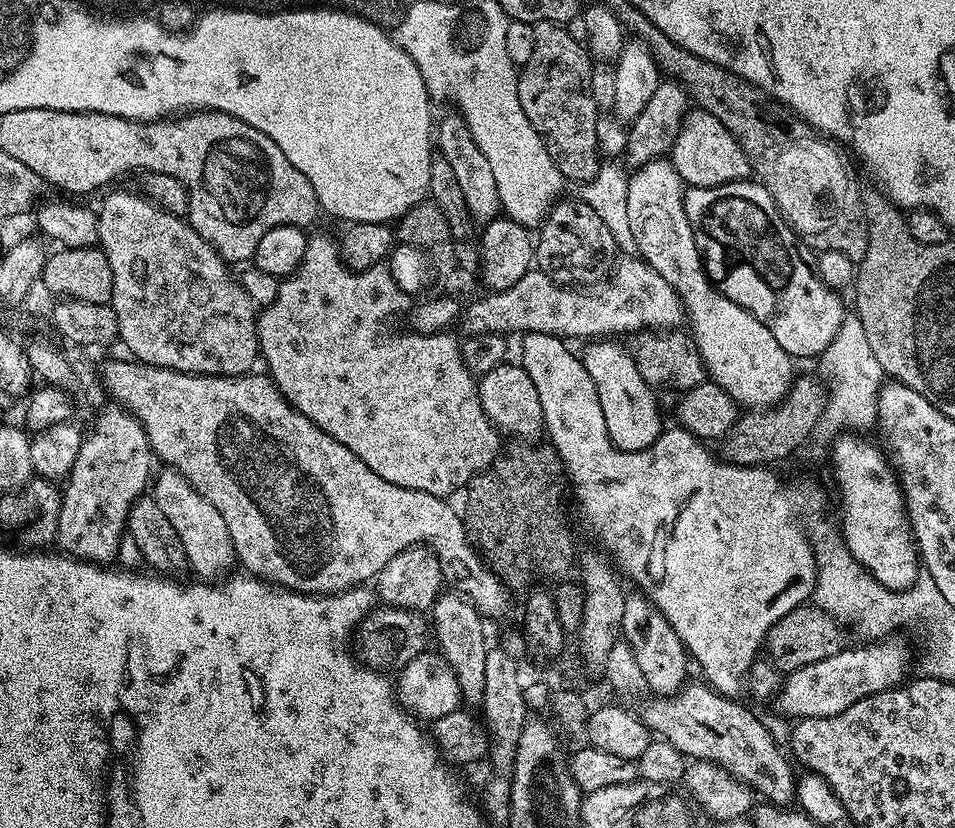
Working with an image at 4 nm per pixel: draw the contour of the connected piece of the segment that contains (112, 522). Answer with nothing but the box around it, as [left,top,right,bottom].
[55,402,154,566]

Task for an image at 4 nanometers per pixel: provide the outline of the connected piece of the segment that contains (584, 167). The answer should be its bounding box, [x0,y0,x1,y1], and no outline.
[516,20,602,182]

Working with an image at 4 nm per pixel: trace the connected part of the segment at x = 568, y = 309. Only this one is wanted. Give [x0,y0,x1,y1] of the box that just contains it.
[458,254,685,338]

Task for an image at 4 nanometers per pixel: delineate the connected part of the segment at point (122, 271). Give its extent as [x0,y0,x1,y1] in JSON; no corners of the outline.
[97,188,260,376]

